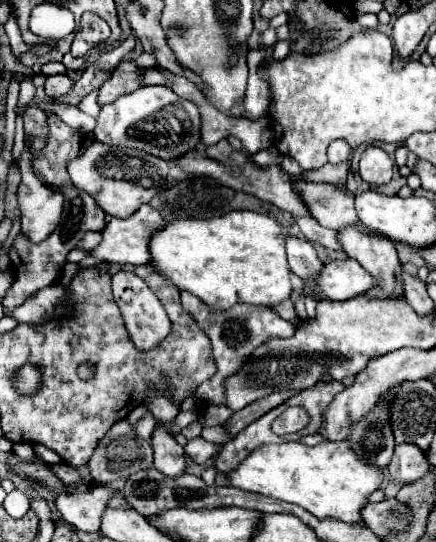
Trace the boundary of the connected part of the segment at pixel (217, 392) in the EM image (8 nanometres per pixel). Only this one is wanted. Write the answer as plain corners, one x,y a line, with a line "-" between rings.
185,291
181,293
181,305
197,321
199,329
203,329
207,333
207,337
211,339
213,359
217,363
217,373
211,379
207,379
205,383
201,383
197,387
197,391
193,393
195,397
205,399
211,405
223,405
223,381
225,381
225,377
235,373
241,367
243,359
247,359
257,345
265,343
269,337
291,337
295,333
295,327
289,321
281,319
277,313
273,313
269,307
239,303
227,311
217,311
217,309
211,311
207,305
203,305
203,301
199,301
195,295
189,295

